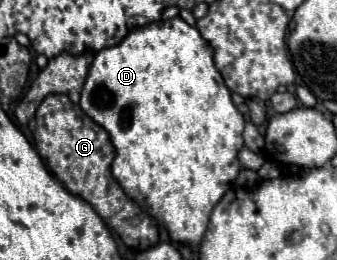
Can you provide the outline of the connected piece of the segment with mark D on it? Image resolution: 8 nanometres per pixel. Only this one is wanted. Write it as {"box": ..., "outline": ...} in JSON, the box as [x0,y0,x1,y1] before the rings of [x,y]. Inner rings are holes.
{"box":[80,16,244,244],"outline":[[[176,16],[172,20],[160,20],[160,22],[152,22],[144,28],[136,28],[120,44],[100,50],[88,70],[88,76],[86,76],[86,82],[82,88],[82,96],[80,96],[80,108],[110,134],[110,140],[116,150],[116,156],[112,162],[112,176],[120,182],[120,186],[126,190],[126,194],[130,194],[130,198],[134,198],[142,206],[142,210],[146,210],[146,214],[154,216],[156,222],[166,226],[172,240],[200,244],[200,240],[207,230],[212,208],[218,204],[222,194],[232,186],[234,178],[240,172],[238,150],[244,146],[244,138],[242,138],[244,118],[238,112],[238,108],[234,106],[234,102],[230,98],[230,90],[226,88],[222,74],[214,66],[214,48],[200,36],[200,32],[194,26],[190,26],[188,22],[184,22],[180,16]]]}

